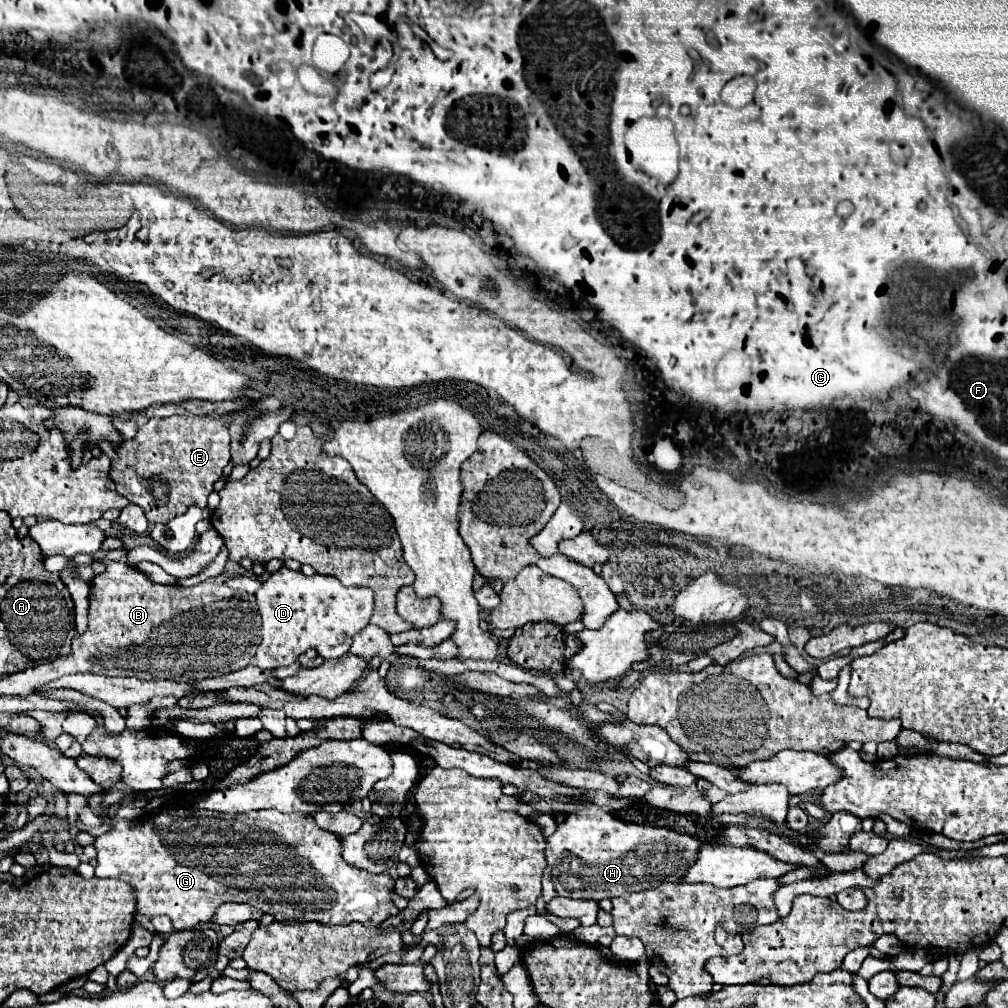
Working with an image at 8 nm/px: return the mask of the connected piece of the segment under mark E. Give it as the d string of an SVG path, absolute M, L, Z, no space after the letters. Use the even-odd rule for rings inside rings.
M171 416L171 418L151 418L143 422L139 434L131 440L123 440L119 448L115 448L117 458L111 462L109 478L115 482L115 488L123 498L131 504L143 508L147 520L151 524L169 522L171 518L183 514L187 506L199 504L207 506L207 496L213 492L213 484L221 478L223 468L229 464L229 430L227 422L219 416Z

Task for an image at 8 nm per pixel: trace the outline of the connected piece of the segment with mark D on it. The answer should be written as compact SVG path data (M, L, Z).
M281 568L275 574L271 574L263 586L255 594L259 604L259 614L263 618L263 642L257 648L255 660L257 664L291 664L309 648L315 648L325 660L329 658L341 658L347 654L351 646L351 638L363 630L371 616L373 616L373 594L371 590L363 588L345 588L341 582L335 582L335 578L327 578L321 574L305 576L303 572L293 572L289 568Z

